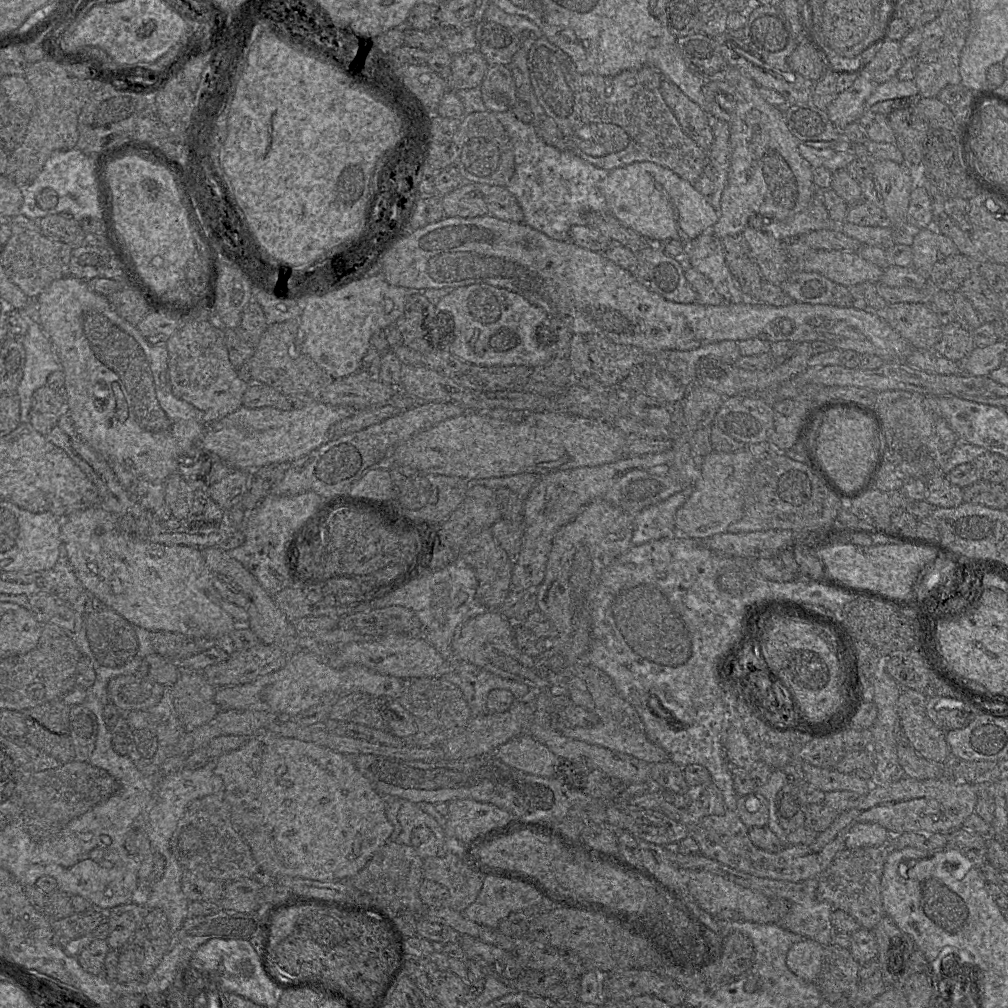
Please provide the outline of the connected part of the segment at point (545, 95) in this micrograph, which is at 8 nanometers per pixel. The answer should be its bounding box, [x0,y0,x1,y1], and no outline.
[528,35,708,186]

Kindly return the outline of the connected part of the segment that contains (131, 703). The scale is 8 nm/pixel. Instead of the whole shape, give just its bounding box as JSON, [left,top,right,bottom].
[107,675,165,713]

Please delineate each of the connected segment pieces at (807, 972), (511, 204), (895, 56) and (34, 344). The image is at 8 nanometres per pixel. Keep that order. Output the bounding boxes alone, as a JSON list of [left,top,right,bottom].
[[786,938,824,983],[476,184,524,222],[862,38,905,84],[16,317,61,423]]

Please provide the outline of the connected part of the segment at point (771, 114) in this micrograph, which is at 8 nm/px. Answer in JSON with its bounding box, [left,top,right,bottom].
[711,67,817,238]

